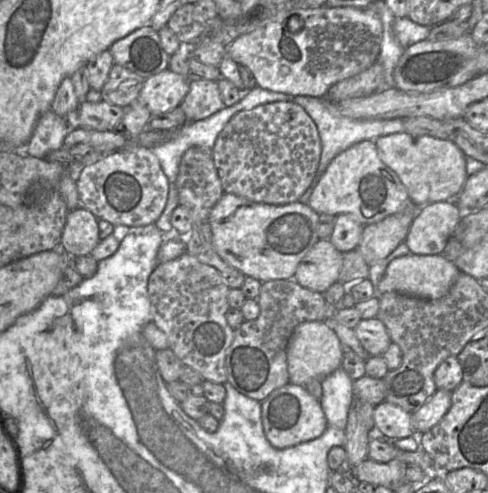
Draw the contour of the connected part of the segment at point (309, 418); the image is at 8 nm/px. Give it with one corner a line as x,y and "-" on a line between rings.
288,383
261,402
261,421
268,442
276,449
296,446
320,437
328,428
321,403
304,386

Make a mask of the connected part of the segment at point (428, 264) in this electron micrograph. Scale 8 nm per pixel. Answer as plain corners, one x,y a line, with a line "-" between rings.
409,254
392,260
378,284
378,294
398,292
423,299
439,299
447,294
461,271
442,254

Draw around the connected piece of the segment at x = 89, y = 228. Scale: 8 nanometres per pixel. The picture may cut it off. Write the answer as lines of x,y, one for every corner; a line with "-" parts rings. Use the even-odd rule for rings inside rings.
81,205
69,211
60,248
71,257
90,255
100,242
98,218

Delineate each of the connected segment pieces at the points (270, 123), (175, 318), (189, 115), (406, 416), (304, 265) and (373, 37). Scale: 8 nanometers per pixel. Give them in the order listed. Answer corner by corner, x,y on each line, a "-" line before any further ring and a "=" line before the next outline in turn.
293,99
259,105
234,115
219,133
212,158
225,193
285,205
298,202
311,185
320,161
316,124
=
189,253
158,264
148,280
152,321
167,337
168,348
181,363
198,372
204,380
217,384
227,382
227,350
234,330
225,317
230,308
230,288
212,266
201,263
=
190,78
189,91
179,106
188,121
203,120
225,107
217,81
202,78
=
383,401
374,408
375,427
389,441
415,436
411,413
=
329,239
318,240
297,266
293,279
302,287
323,294
338,282
343,253
=
310,7
293,8
281,11
274,16
270,22
255,29
252,32
243,34
226,47
226,55
233,59
238,65
246,66
254,75
258,87
287,94
289,96
311,96
325,97
328,89
335,83
350,78
372,66
378,59
382,40
382,23
375,11
369,9
359,9
356,7

